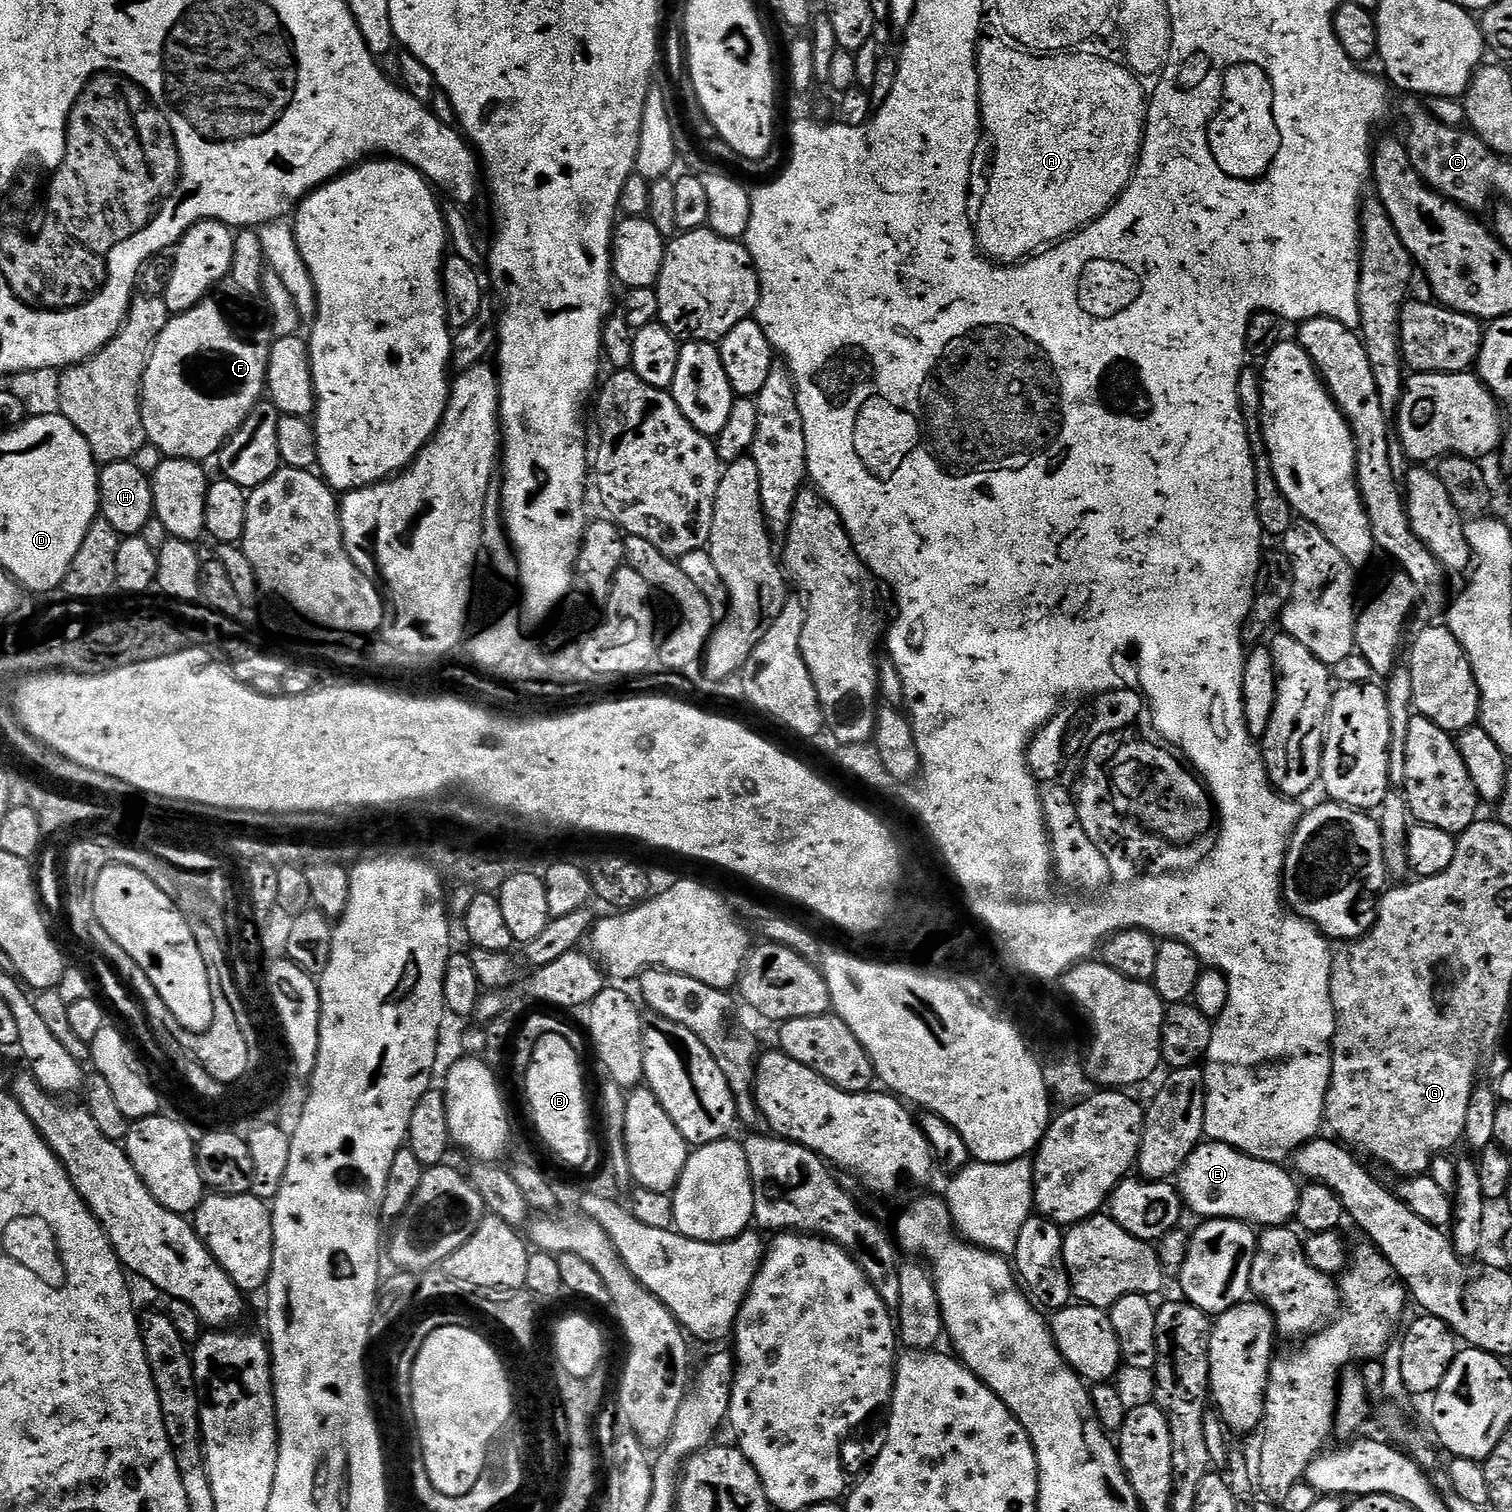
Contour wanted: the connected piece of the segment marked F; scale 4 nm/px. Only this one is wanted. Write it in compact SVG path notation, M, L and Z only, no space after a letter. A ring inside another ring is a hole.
M213 295L207 300L198 302L190 310L177 312L166 322L166 330L158 334L158 342L152 348L152 353L148 355L148 365L144 371L144 380L140 383L140 413L142 414L142 426L146 430L146 438L151 447L156 447L161 457L169 460L195 460L197 462L208 462L208 459L215 457L219 453L220 447L227 442L233 434L246 422L246 418L256 409L256 405L261 403L266 392L268 383L268 359L272 349L274 339L269 321L259 316L256 312L251 312L248 308L243 308L236 300L231 300L228 296Z

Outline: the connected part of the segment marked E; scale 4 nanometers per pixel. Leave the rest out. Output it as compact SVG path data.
M1201 1142L1178 1173L1180 1198L1187 1211L1197 1212L1200 1218L1243 1220L1261 1229L1282 1228L1295 1217L1300 1197L1300 1188L1289 1172L1280 1164L1247 1156L1229 1144Z

